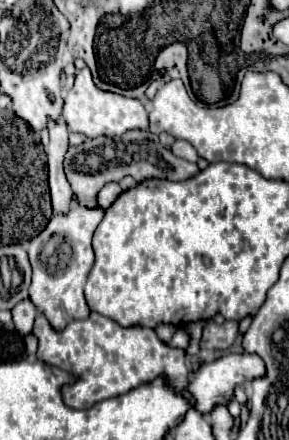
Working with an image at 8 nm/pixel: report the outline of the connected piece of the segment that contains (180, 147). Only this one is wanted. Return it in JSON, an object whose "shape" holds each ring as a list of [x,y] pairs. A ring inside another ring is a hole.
{"shape":[[[177,139],[177,141],[171,145],[171,151],[173,151],[177,157],[183,157],[183,159],[187,159],[187,161],[191,161],[191,163],[197,161],[197,153],[195,153],[193,145],[187,143],[187,141],[183,141],[183,139]]]}

